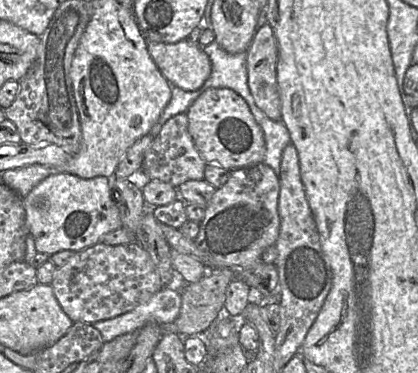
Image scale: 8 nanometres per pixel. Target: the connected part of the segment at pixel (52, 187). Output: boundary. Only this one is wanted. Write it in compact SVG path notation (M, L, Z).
M70 173L51 174L23 198L23 206L28 234L32 235L37 252L48 255L61 250L83 250L99 243L106 233L122 227L118 206L112 198L108 178L104 176L84 179Z

